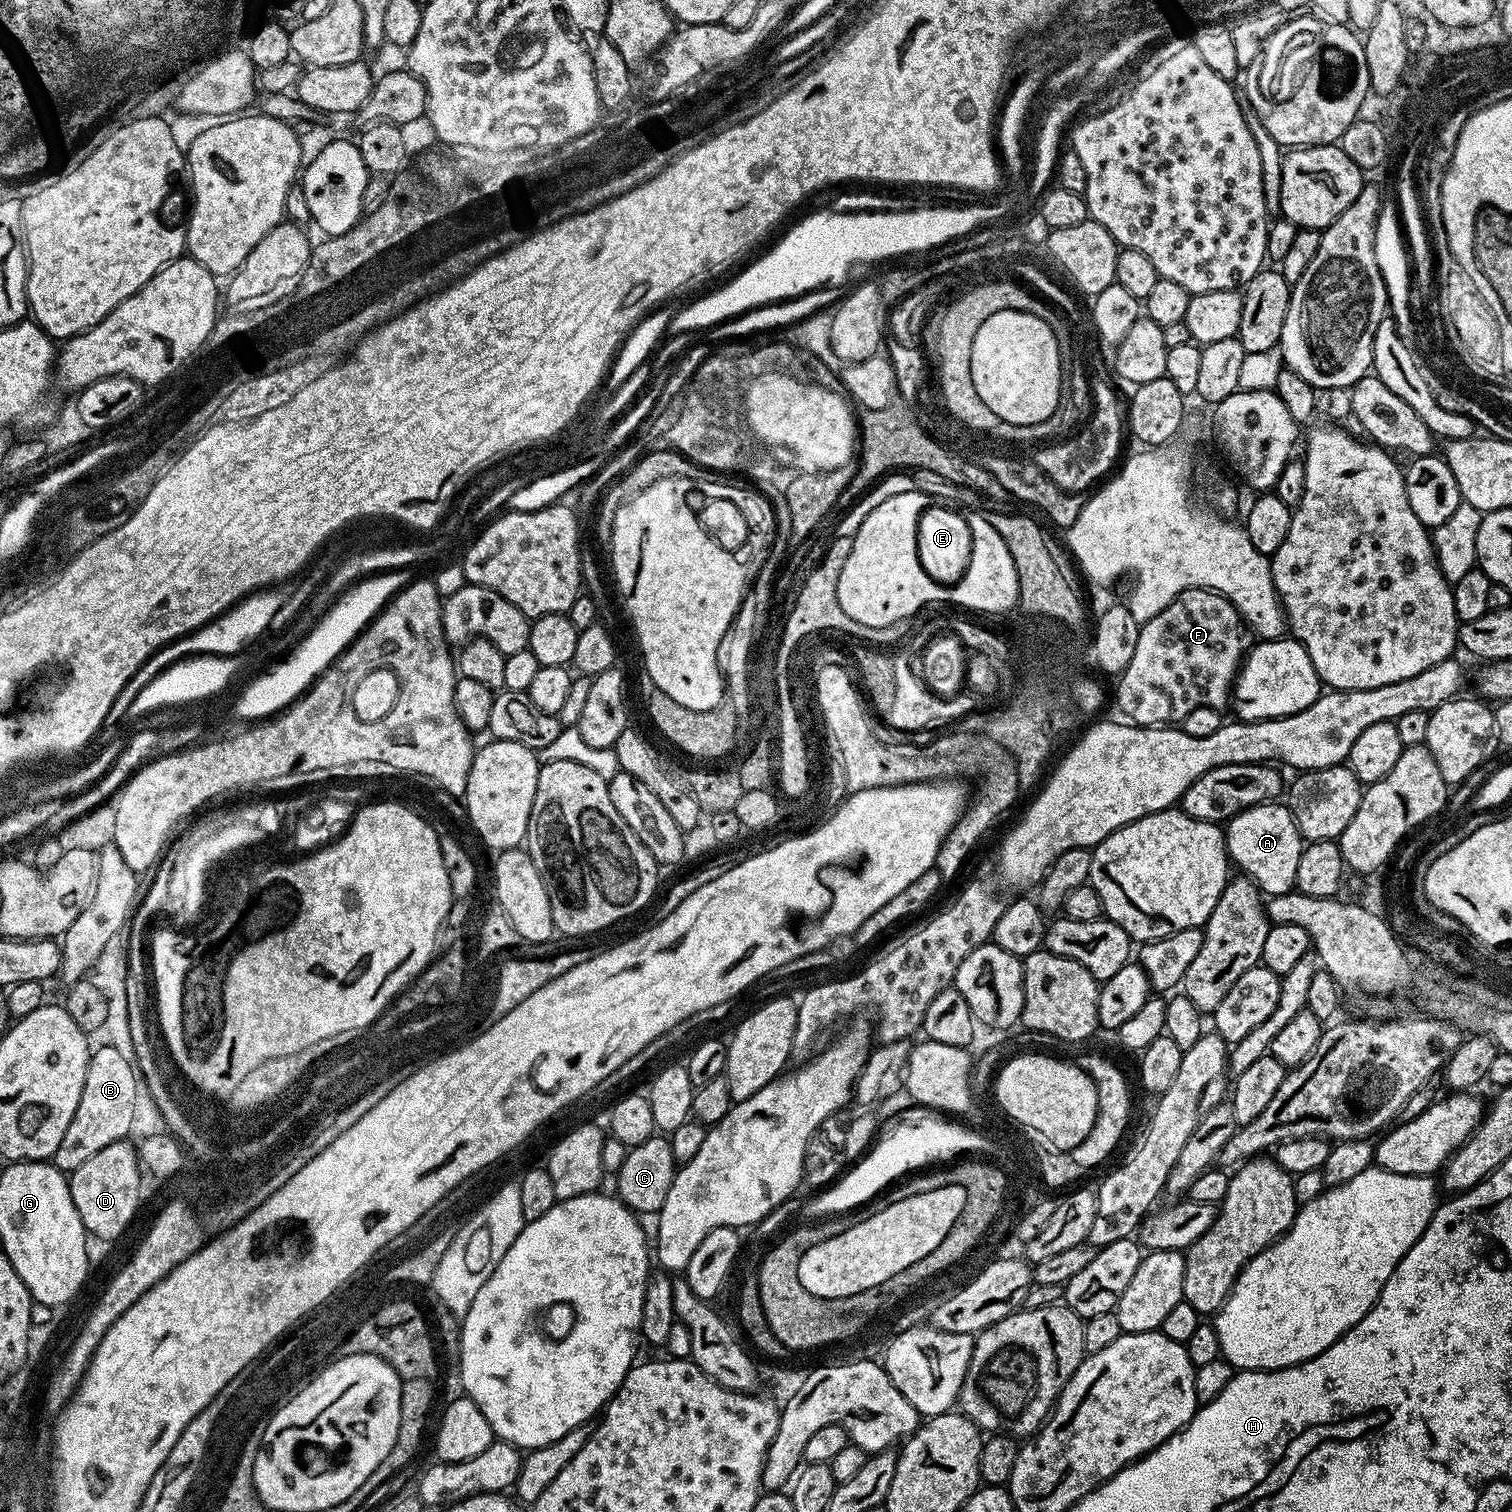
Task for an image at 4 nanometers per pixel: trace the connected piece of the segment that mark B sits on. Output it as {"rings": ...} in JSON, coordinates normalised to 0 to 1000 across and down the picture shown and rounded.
{"rings":[[[71,690],[59,698],[57,716],[54,718],[54,726],[52,726],[52,734],[49,734],[49,739],[46,739],[46,745],[44,745],[44,750],[41,755],[38,755],[38,761],[34,767],[34,769],[40,775],[46,776],[52,774],[52,771],[54,771],[54,769],[60,769],[65,761],[70,761],[70,758],[85,751],[84,749],[90,741],[91,710],[85,696],[83,694],[82,696]]]}

